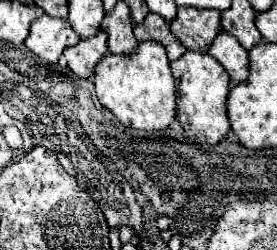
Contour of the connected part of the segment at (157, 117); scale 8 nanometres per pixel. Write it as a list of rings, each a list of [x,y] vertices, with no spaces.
[[[156,41],[138,43],[138,47],[126,55],[104,55],[96,65],[94,85],[98,101],[108,107],[124,127],[154,131],[166,129],[174,121],[176,83],[164,47]]]

